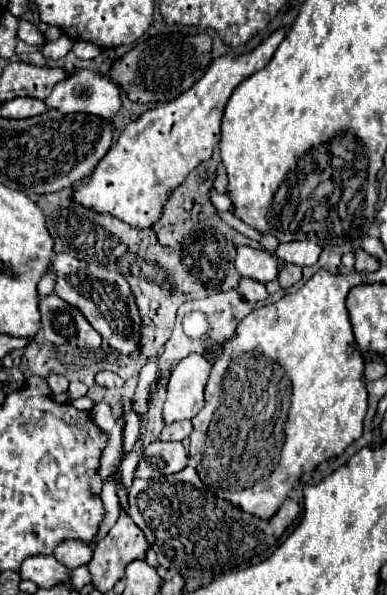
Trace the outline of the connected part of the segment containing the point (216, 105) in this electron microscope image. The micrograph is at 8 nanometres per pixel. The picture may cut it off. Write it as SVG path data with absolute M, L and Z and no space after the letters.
M278 29L248 55L224 55L216 59L186 93L164 103L162 107L146 111L132 121L116 145L98 163L92 177L84 179L84 183L78 187L74 201L98 213L110 213L138 229L154 225L162 213L166 197L178 185L182 185L194 167L210 159L220 141L220 121L234 89L270 63L270 57L282 43L284 35L286 29Z

